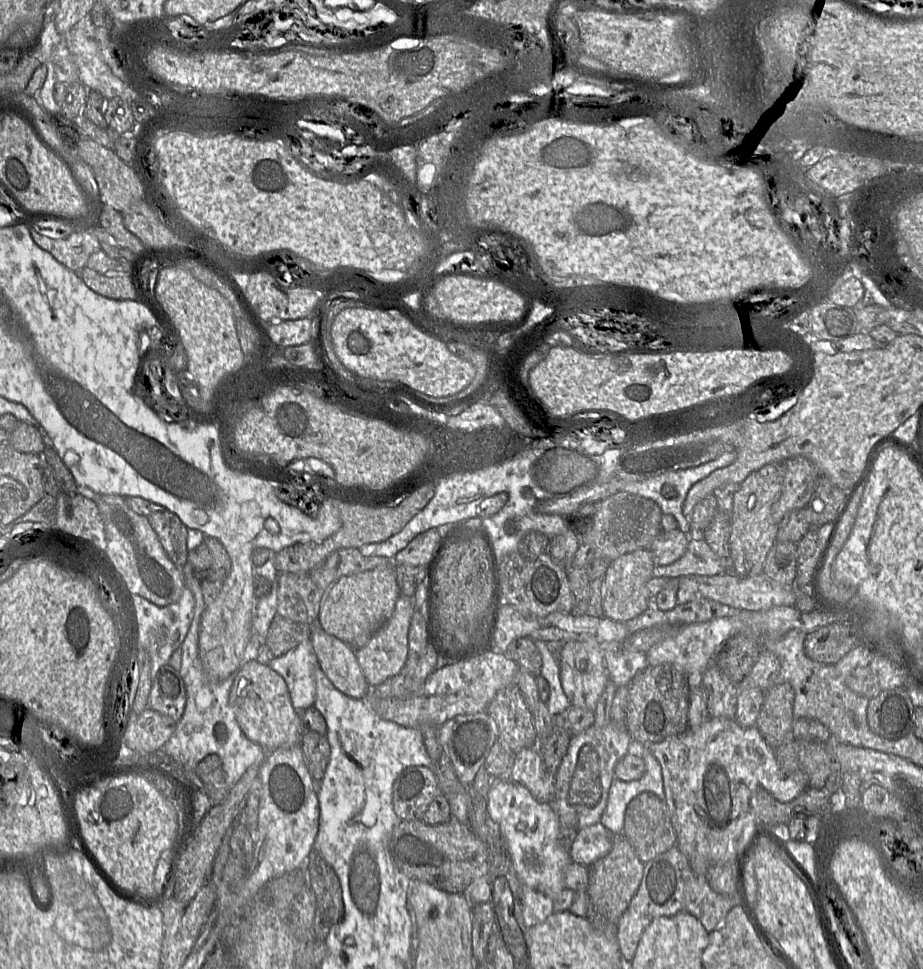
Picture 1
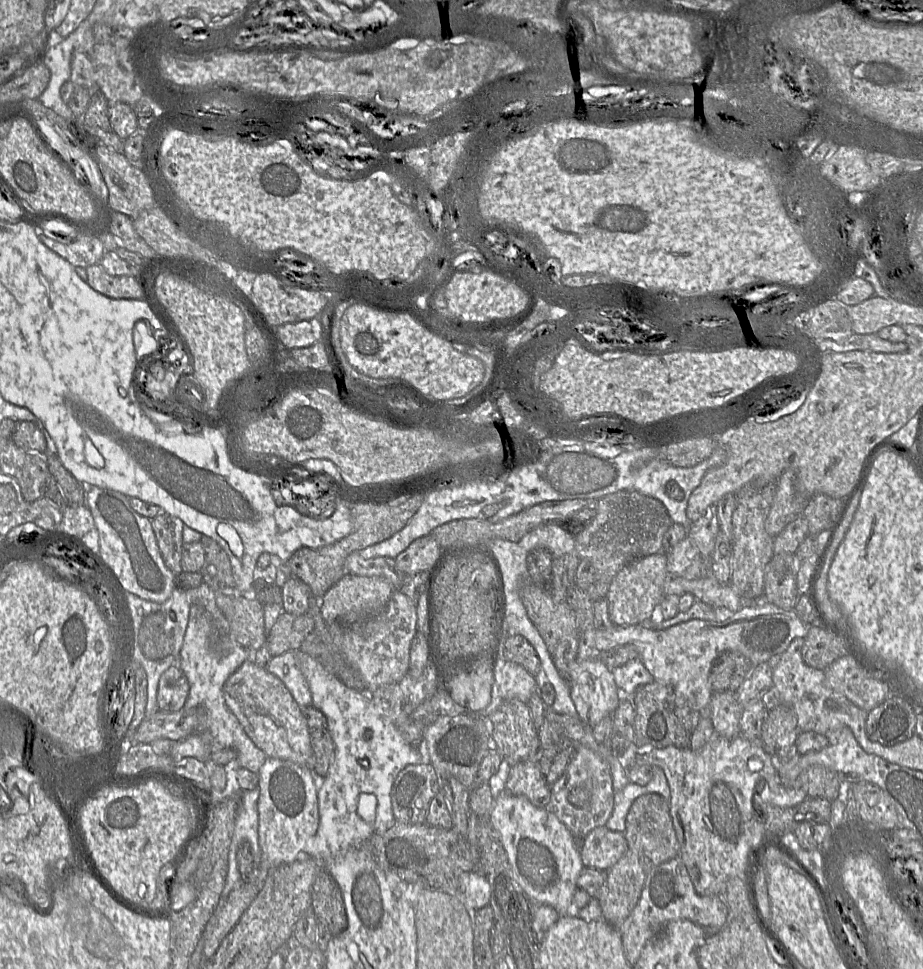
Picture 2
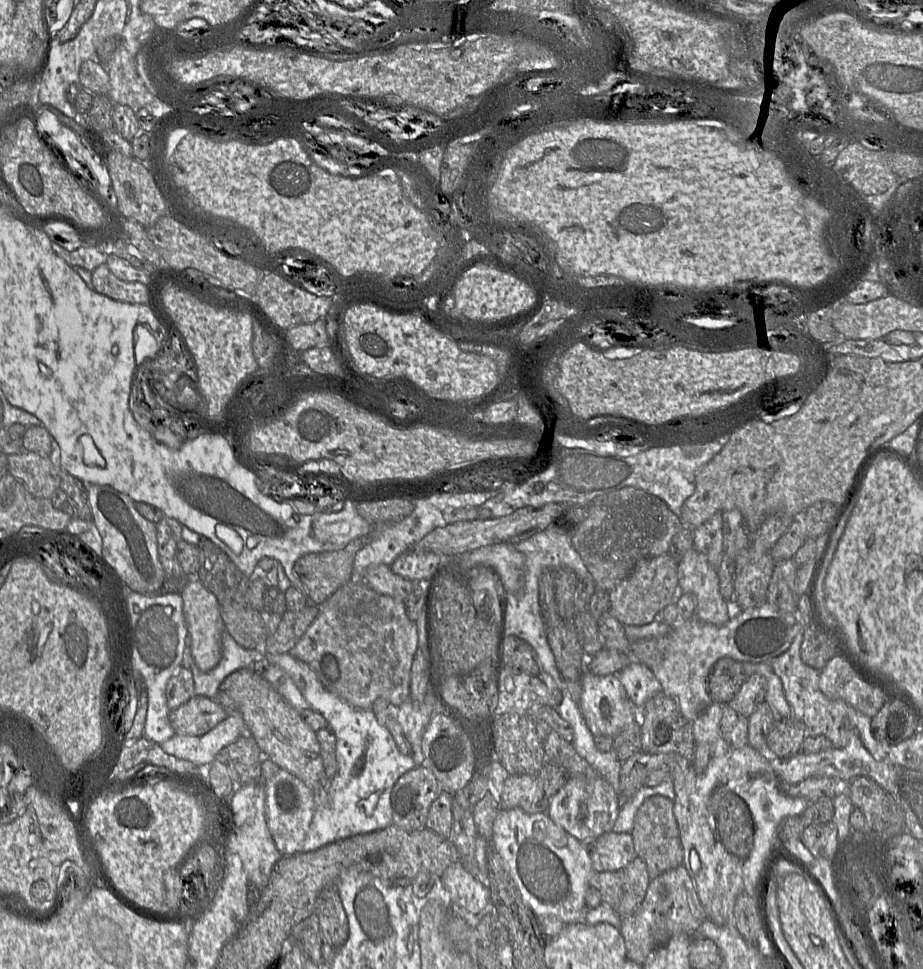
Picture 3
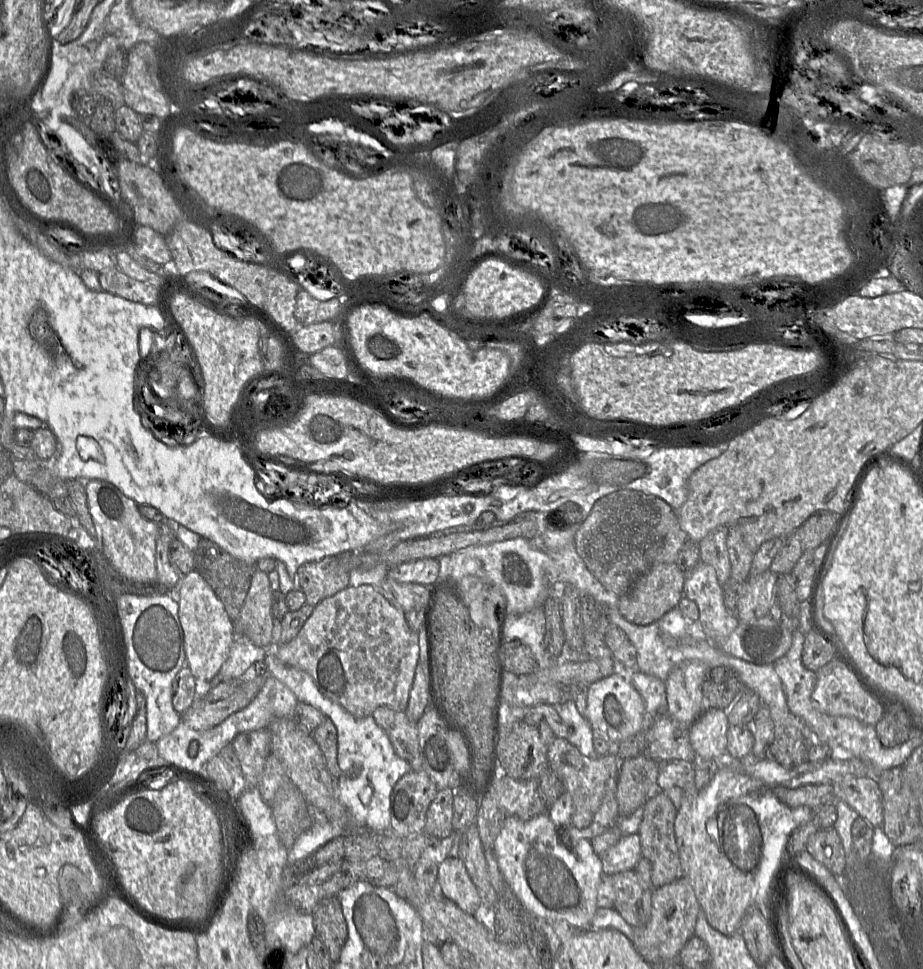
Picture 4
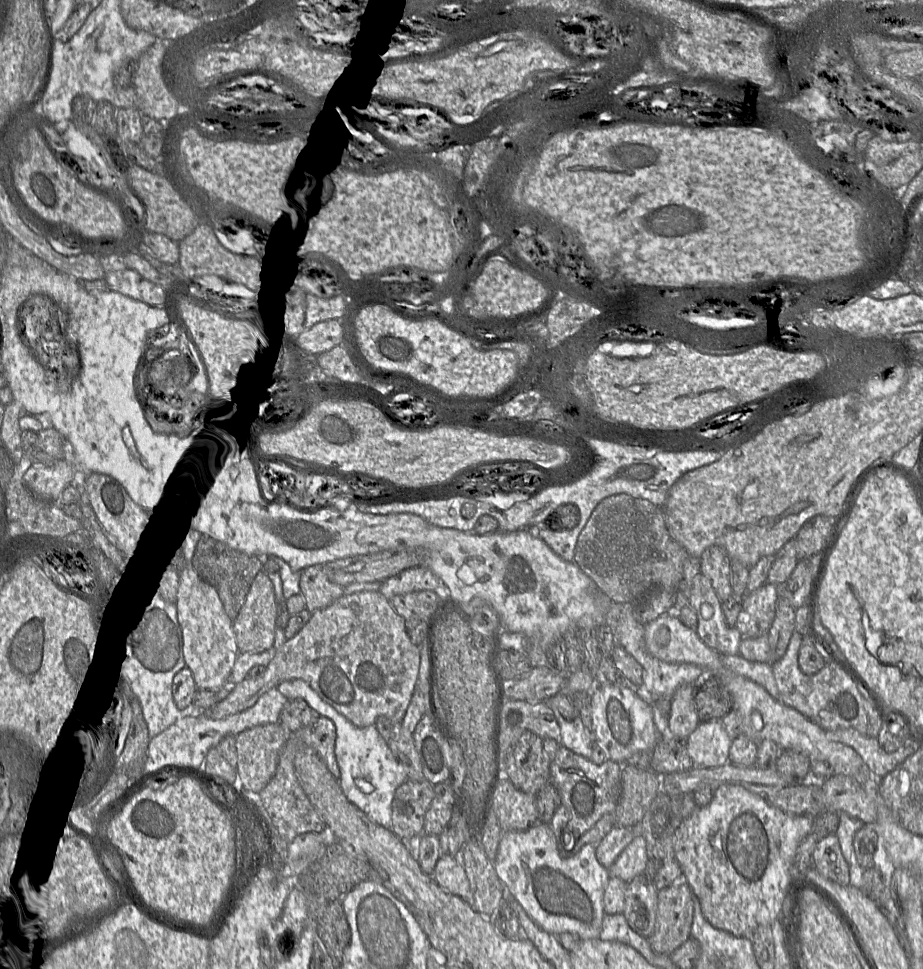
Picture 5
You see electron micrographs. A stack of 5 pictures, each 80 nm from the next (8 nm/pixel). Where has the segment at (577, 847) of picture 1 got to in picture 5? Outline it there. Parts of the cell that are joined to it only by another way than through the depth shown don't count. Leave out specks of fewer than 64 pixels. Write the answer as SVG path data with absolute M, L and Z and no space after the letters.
M642 834L635 836L609 868L609 873L611 876L618 877L628 882L644 874L648 859L644 836Z

